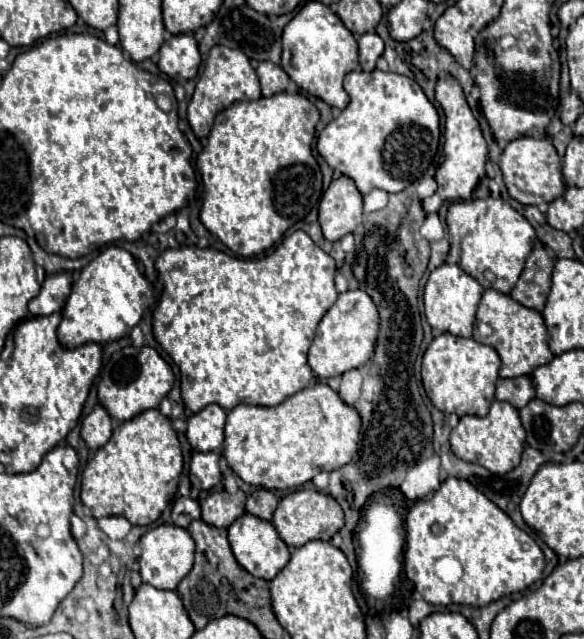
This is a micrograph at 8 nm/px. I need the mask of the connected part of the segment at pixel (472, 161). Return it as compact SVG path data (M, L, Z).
M444 76L444 78L438 80L436 100L440 102L440 106L444 110L444 116L446 116L444 148L442 148L442 152L446 156L444 156L444 162L440 164L440 168L436 170L438 190L434 192L434 196L430 196L422 202L422 208L424 208L426 214L438 212L438 208L446 200L470 200L476 184L480 182L480 176L484 176L484 166L486 166L486 160L488 160L488 148L486 148L486 140L484 140L482 132L480 132L478 120L472 116L460 84L452 76Z

